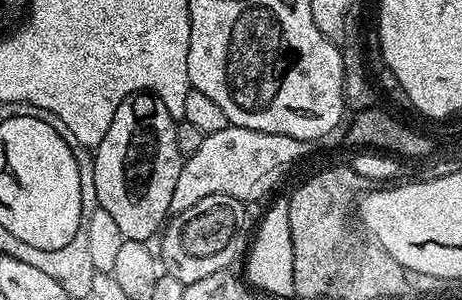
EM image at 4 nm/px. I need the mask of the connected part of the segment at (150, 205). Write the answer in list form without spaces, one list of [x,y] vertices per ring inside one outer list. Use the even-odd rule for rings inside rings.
[[[137,91],[133,95],[127,95],[125,101],[117,105],[117,113],[113,113],[113,125],[109,125],[109,133],[105,133],[105,137],[101,137],[101,145],[94,148],[95,201],[105,209],[105,213],[113,216],[124,239],[142,243],[151,241],[151,238],[154,240],[172,214],[170,202],[173,189],[176,188],[178,174],[181,173],[185,160],[185,156],[177,149],[176,126],[176,120],[172,119],[169,109],[165,109],[156,95]]]

